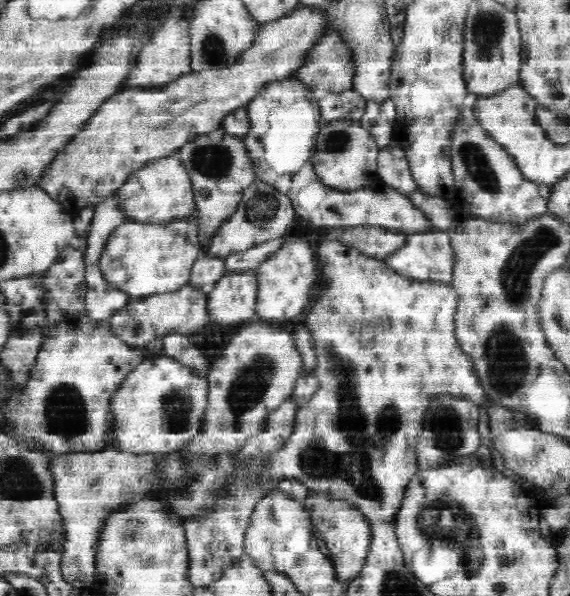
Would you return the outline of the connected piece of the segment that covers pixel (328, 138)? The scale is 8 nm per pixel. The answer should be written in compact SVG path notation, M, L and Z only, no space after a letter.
M334 119L323 123L315 138L312 154L313 175L328 188L370 188L379 183L377 161L381 149L375 137L361 125L348 119Z

